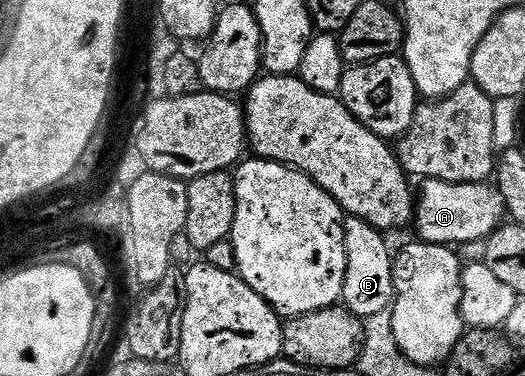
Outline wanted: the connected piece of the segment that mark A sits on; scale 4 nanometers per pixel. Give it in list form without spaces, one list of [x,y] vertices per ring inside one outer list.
[[[425,180],[419,185],[414,200],[414,229],[426,244],[461,246],[483,242],[500,227],[506,216],[499,187],[491,183],[451,184],[441,180]]]

